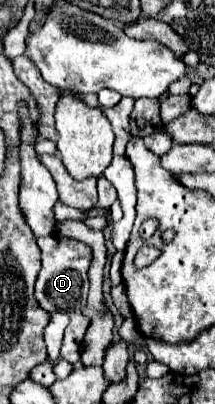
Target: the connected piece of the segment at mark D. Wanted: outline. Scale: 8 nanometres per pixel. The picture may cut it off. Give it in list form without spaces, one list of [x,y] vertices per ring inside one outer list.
[[[53,234],[51,238],[37,238],[39,248],[43,252],[43,266],[35,284],[35,298],[43,310],[61,310],[69,312],[69,326],[65,328],[65,338],[61,346],[61,356],[75,364],[79,360],[79,354],[75,354],[75,342],[81,344],[83,336],[91,324],[91,320],[83,314],[83,308],[87,306],[87,294],[89,294],[89,278],[87,270],[93,260],[93,250],[85,242],[65,238],[61,234]]]

